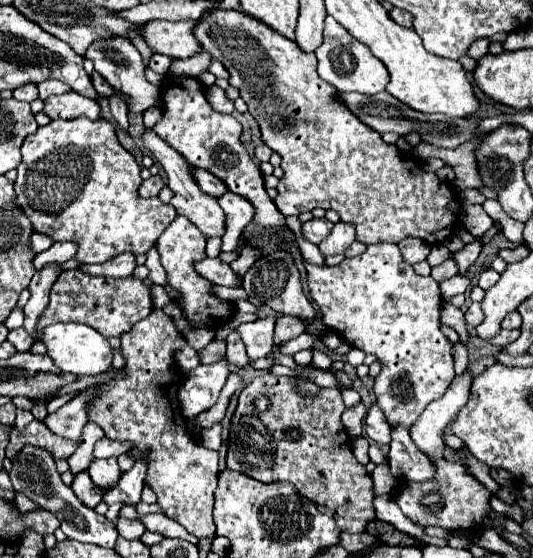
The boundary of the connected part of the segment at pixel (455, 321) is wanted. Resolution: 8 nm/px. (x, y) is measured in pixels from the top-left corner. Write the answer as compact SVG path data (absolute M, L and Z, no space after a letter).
M443 304L441 322L457 330L461 344L467 344L469 342L469 332L467 332L467 326L465 326L465 318L463 318L463 312L459 308L455 308L451 304Z

